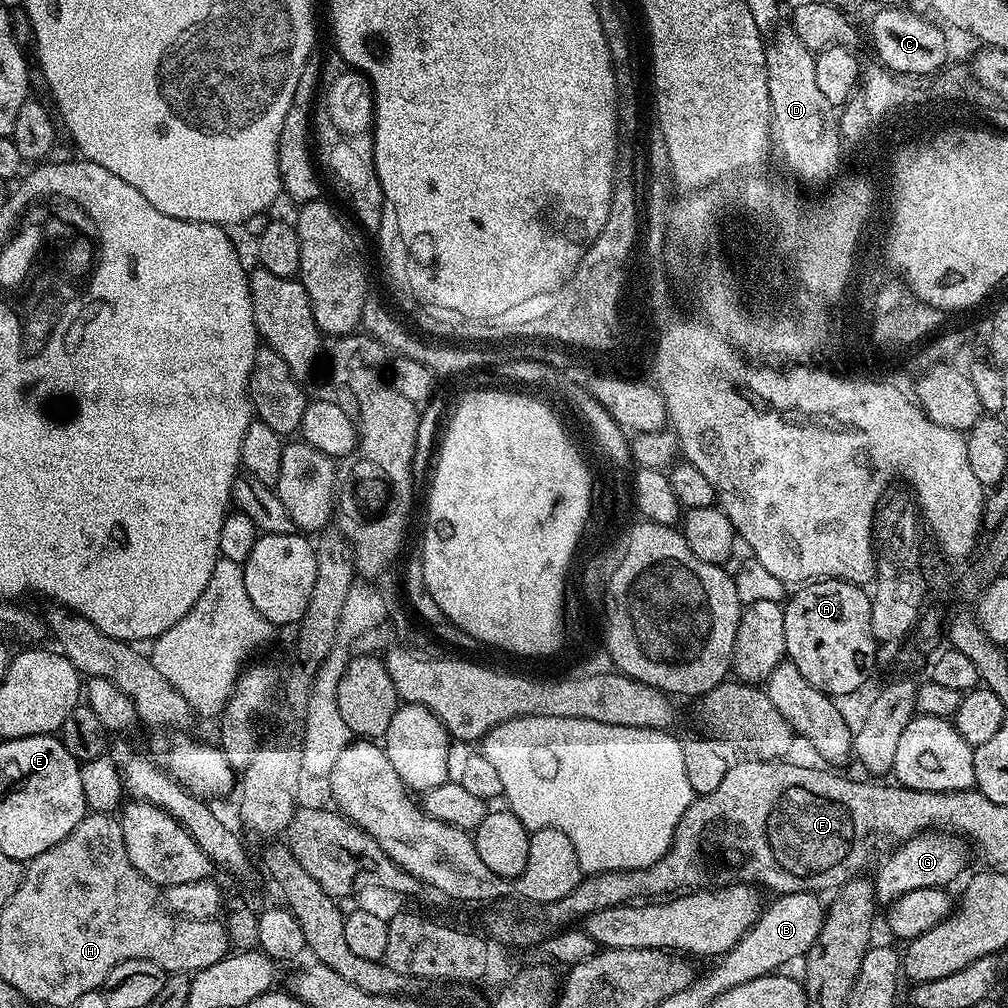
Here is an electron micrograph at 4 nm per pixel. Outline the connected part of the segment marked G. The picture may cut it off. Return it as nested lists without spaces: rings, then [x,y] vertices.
[[[925,830],[907,837],[888,856],[888,861],[874,875],[876,898],[881,905],[891,905],[902,894],[923,888],[944,888],[960,876],[968,864],[968,848],[965,837],[943,830]]]

